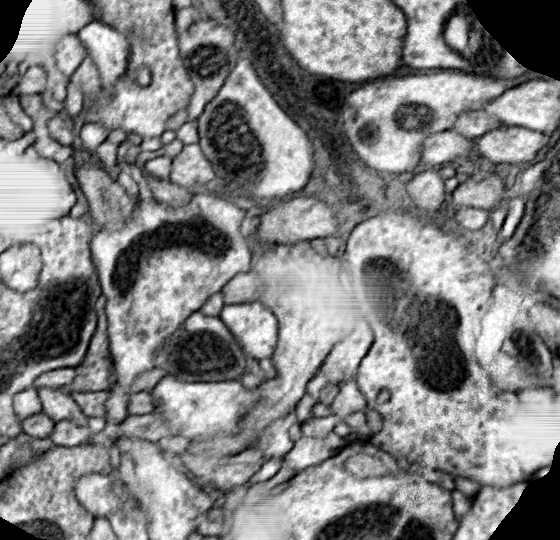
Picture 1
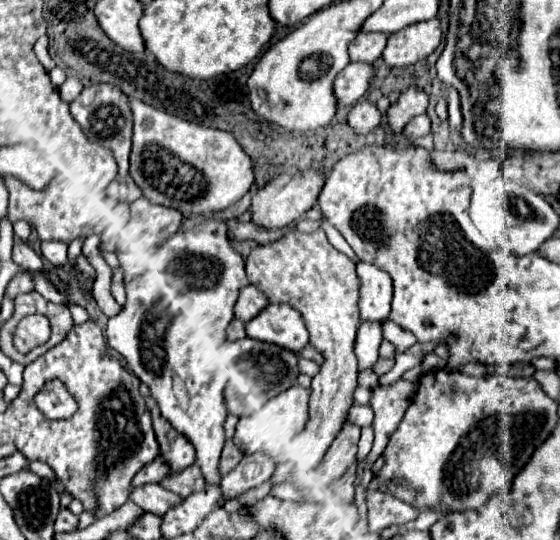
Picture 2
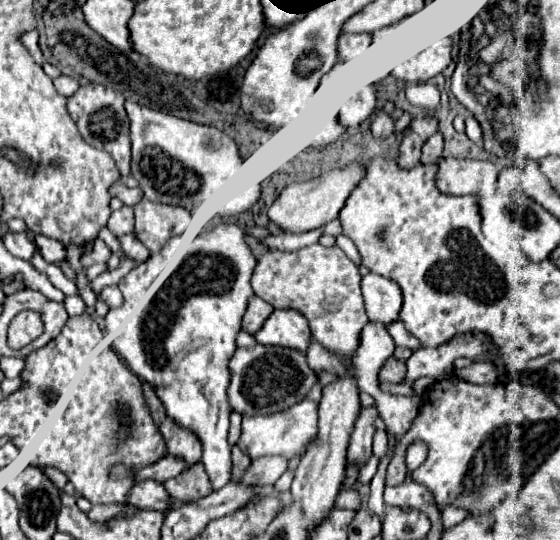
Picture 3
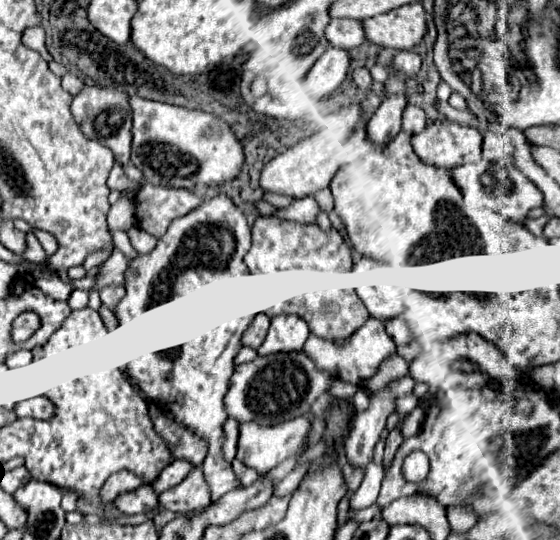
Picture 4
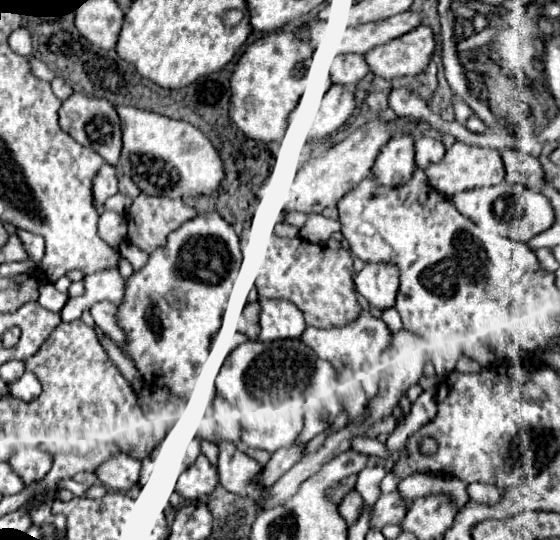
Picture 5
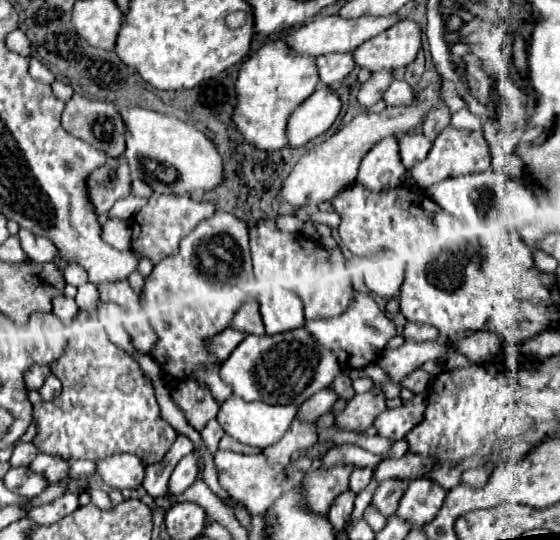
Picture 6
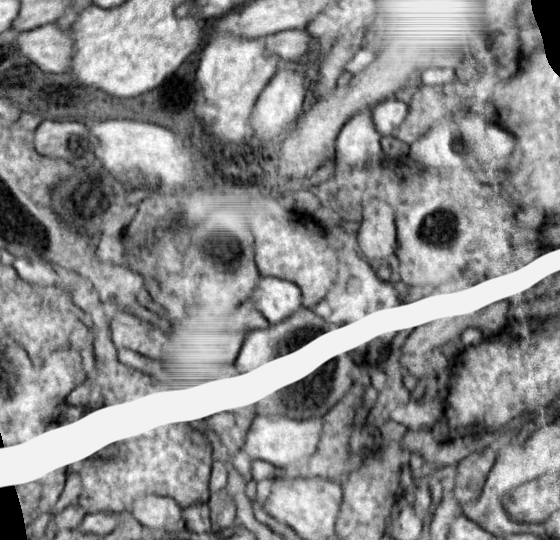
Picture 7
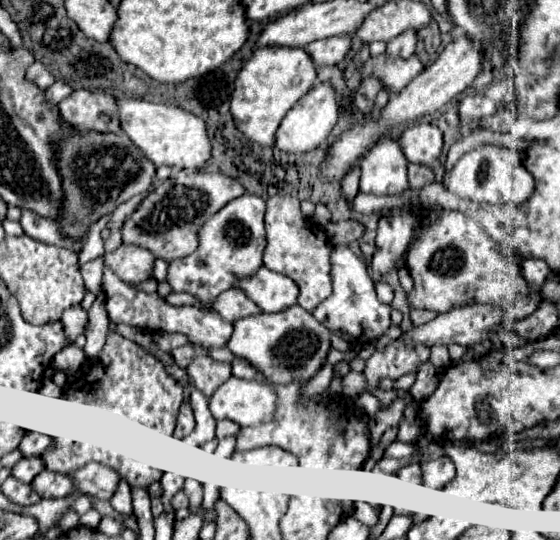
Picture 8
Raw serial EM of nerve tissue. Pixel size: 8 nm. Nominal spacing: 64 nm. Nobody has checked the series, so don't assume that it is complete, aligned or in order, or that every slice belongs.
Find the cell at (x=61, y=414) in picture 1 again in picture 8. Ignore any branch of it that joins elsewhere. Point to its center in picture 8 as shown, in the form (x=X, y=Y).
(x=101, y=483)

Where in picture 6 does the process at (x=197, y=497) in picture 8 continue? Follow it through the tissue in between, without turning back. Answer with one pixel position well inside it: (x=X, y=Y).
(x=184, y=521)

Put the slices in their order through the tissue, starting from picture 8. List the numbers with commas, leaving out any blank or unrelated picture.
8, 7, 6, 5, 4, 3, 2, 1

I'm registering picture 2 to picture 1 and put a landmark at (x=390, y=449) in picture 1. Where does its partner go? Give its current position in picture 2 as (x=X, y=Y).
(x=460, y=368)

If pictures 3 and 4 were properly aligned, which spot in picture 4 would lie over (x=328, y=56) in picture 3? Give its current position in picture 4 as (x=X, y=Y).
(x=329, y=36)

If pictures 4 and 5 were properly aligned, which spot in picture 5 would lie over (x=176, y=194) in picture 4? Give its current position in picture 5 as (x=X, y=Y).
(x=166, y=209)

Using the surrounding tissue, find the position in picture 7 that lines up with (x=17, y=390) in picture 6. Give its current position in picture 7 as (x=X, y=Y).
(x=36, y=423)

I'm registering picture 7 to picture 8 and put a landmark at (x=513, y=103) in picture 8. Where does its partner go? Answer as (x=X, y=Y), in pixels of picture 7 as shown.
(x=472, y=66)

